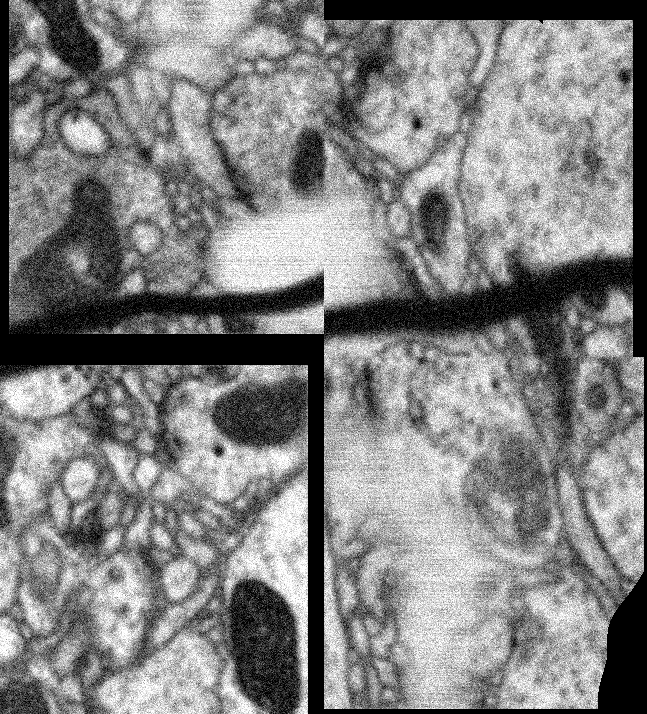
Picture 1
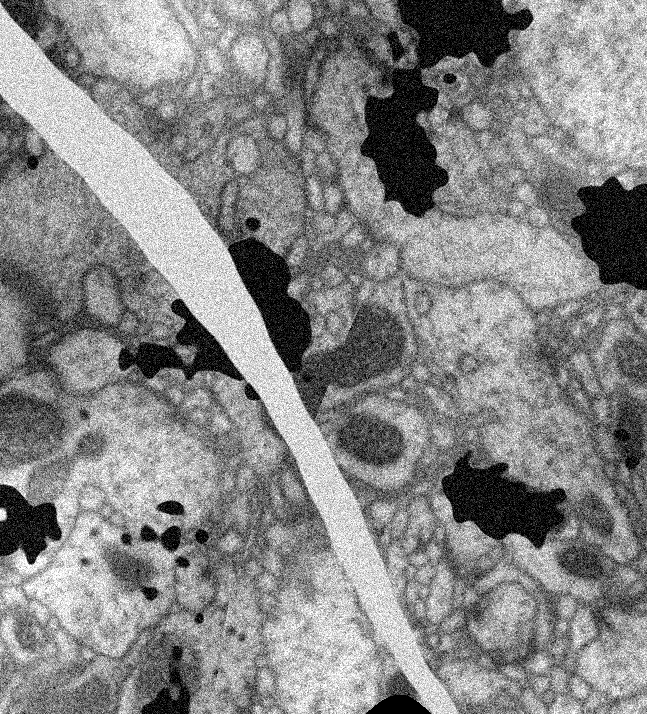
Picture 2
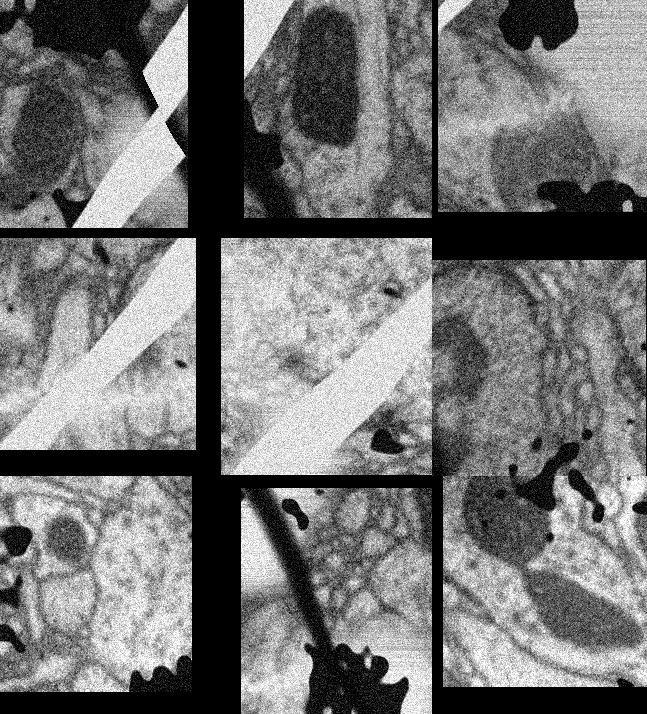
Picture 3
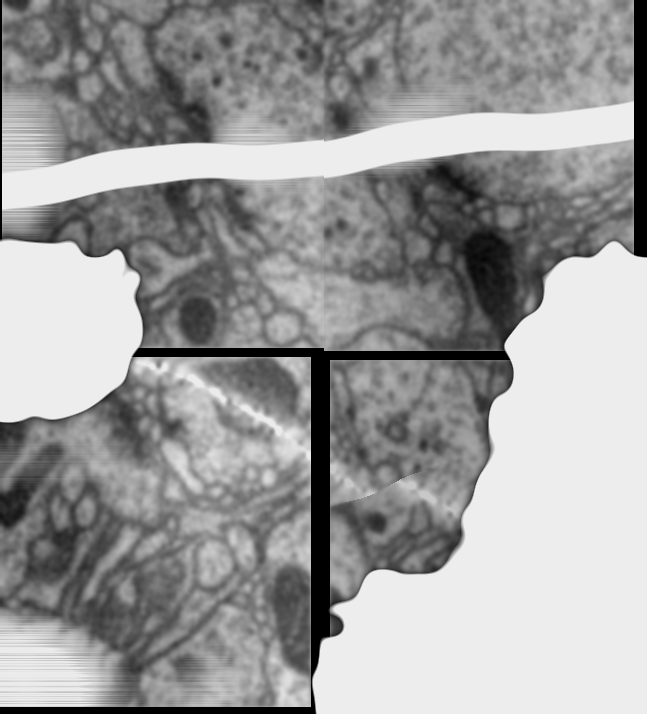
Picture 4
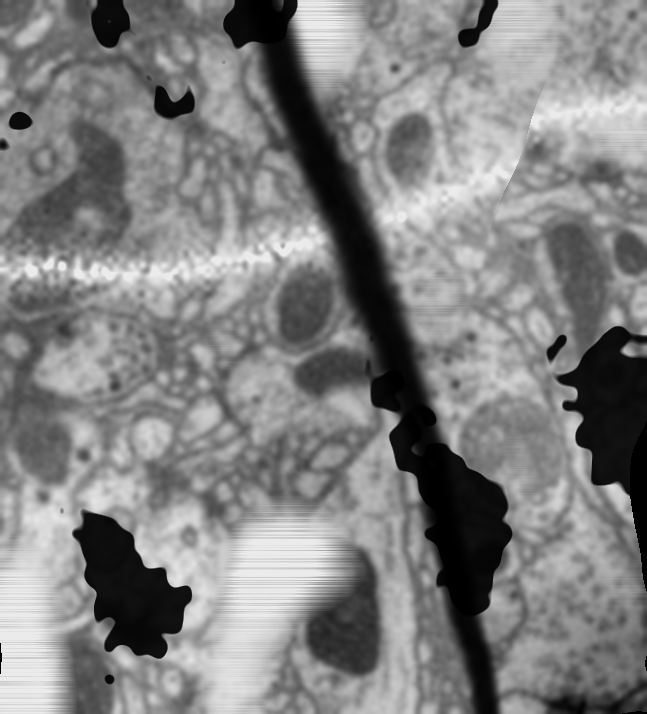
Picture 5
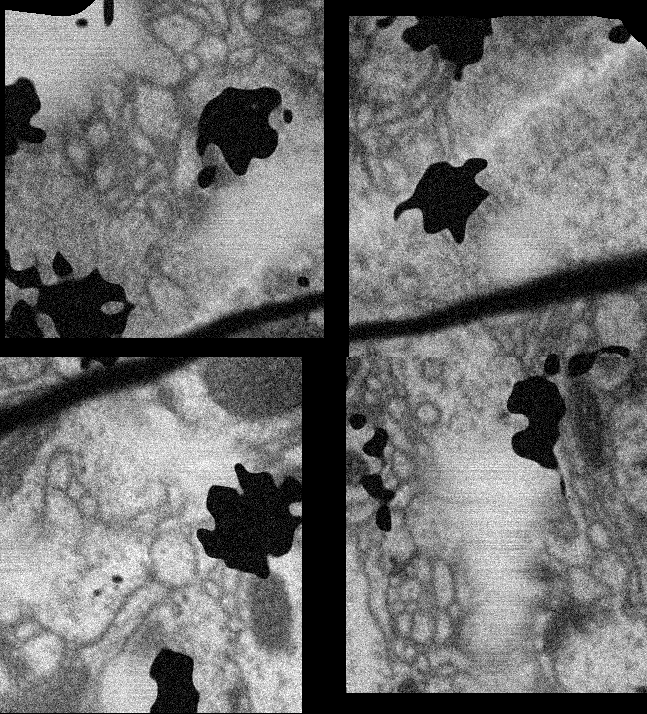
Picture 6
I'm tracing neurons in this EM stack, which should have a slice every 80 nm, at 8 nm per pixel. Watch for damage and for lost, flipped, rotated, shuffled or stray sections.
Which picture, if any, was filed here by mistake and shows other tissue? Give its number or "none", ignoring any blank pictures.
none

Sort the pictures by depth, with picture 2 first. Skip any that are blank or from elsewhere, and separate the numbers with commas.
2, 6, 4, 1, 5, 3

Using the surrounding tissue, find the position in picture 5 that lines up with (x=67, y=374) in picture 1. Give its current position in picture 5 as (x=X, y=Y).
(x=134, y=355)

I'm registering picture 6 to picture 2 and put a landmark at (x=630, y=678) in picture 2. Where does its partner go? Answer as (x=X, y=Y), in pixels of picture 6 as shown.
(x=615, y=688)

